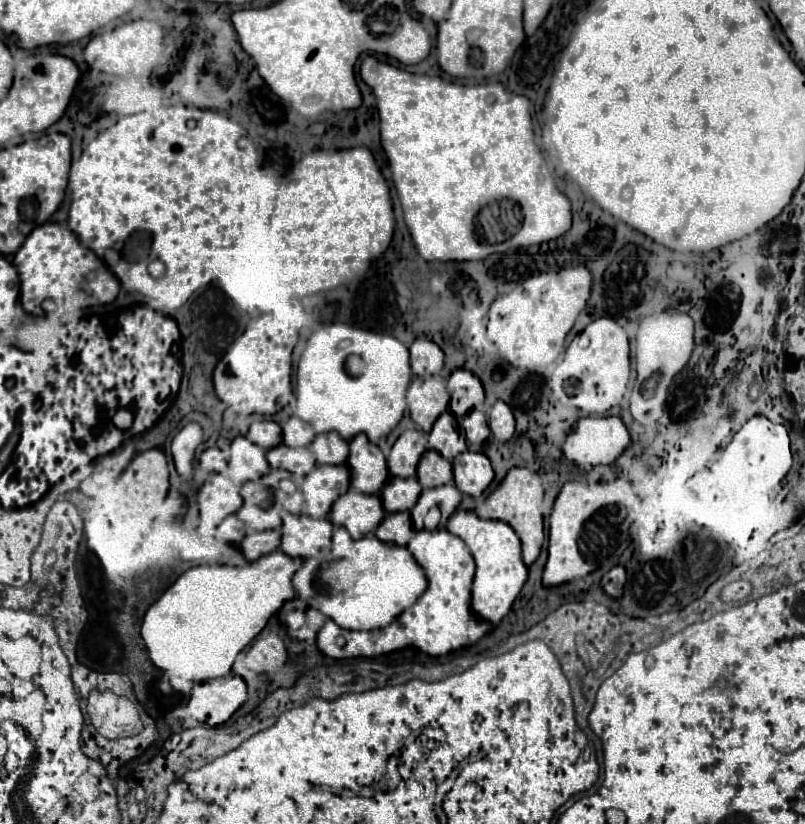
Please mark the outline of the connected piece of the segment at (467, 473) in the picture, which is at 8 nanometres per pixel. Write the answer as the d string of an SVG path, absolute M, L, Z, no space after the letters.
M464 451L454 459L454 483L462 493L478 497L492 479L494 471L484 453Z

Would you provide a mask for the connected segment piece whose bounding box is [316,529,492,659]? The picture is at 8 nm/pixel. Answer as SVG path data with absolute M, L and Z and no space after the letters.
M422 529L414 533L412 541L408 543L408 549L414 555L414 559L422 565L428 577L428 589L418 599L418 603L406 609L388 627L376 631L348 631L332 623L332 619L328 619L316 637L316 645L324 655L334 659L378 657L404 647L418 647L420 651L432 657L440 657L460 647L476 645L492 629L492 625L486 619L476 617L476 613L470 609L474 559L460 537L452 535L448 529Z

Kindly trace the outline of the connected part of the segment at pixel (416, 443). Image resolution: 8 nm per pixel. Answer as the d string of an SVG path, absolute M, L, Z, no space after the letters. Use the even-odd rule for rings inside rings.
M410 427L394 443L388 455L388 469L396 477L414 477L418 461L426 451L424 431Z

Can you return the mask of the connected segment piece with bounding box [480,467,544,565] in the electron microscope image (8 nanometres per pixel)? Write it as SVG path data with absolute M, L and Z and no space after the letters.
M512 467L506 475L506 479L486 497L482 509L480 509L480 517L484 519L500 519L506 521L508 525L512 525L522 541L522 555L524 555L524 563L532 565L542 549L544 543L544 521L542 521L542 499L544 499L544 487L538 481L538 477L528 471L526 467Z

